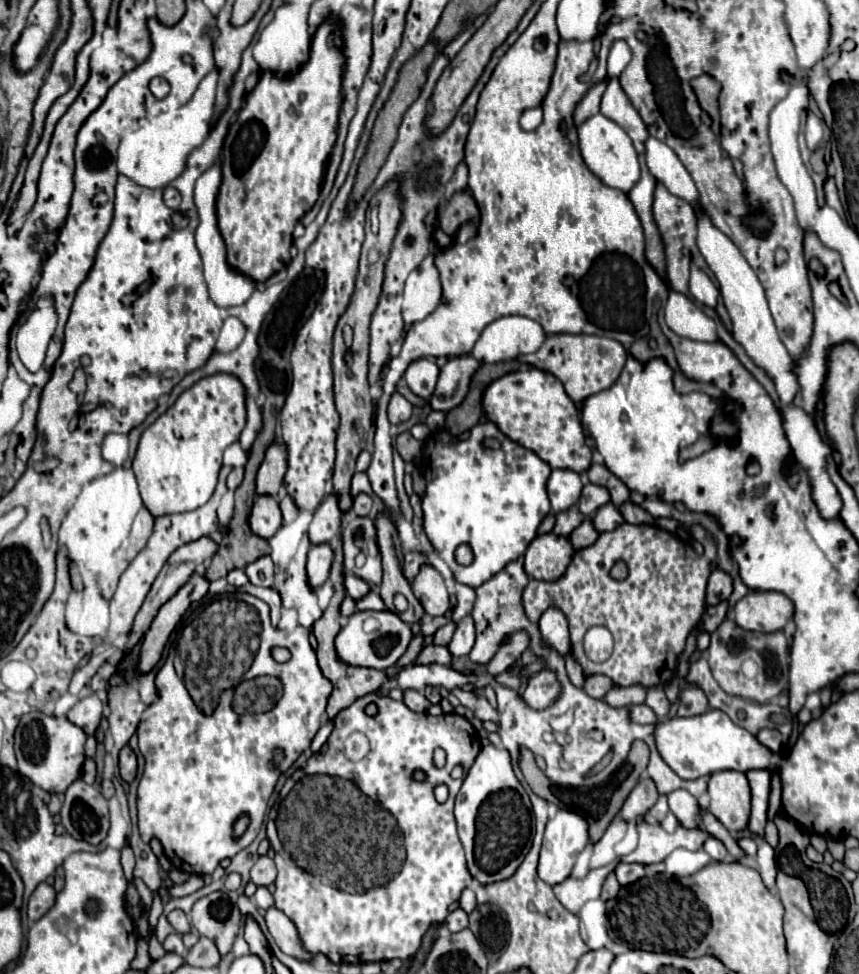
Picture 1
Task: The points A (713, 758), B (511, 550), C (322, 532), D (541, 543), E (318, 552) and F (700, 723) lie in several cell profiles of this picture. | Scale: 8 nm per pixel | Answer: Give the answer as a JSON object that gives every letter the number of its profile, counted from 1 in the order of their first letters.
{"A":1,"B":2,"C":3,"D":4,"E":5,"F":1}

